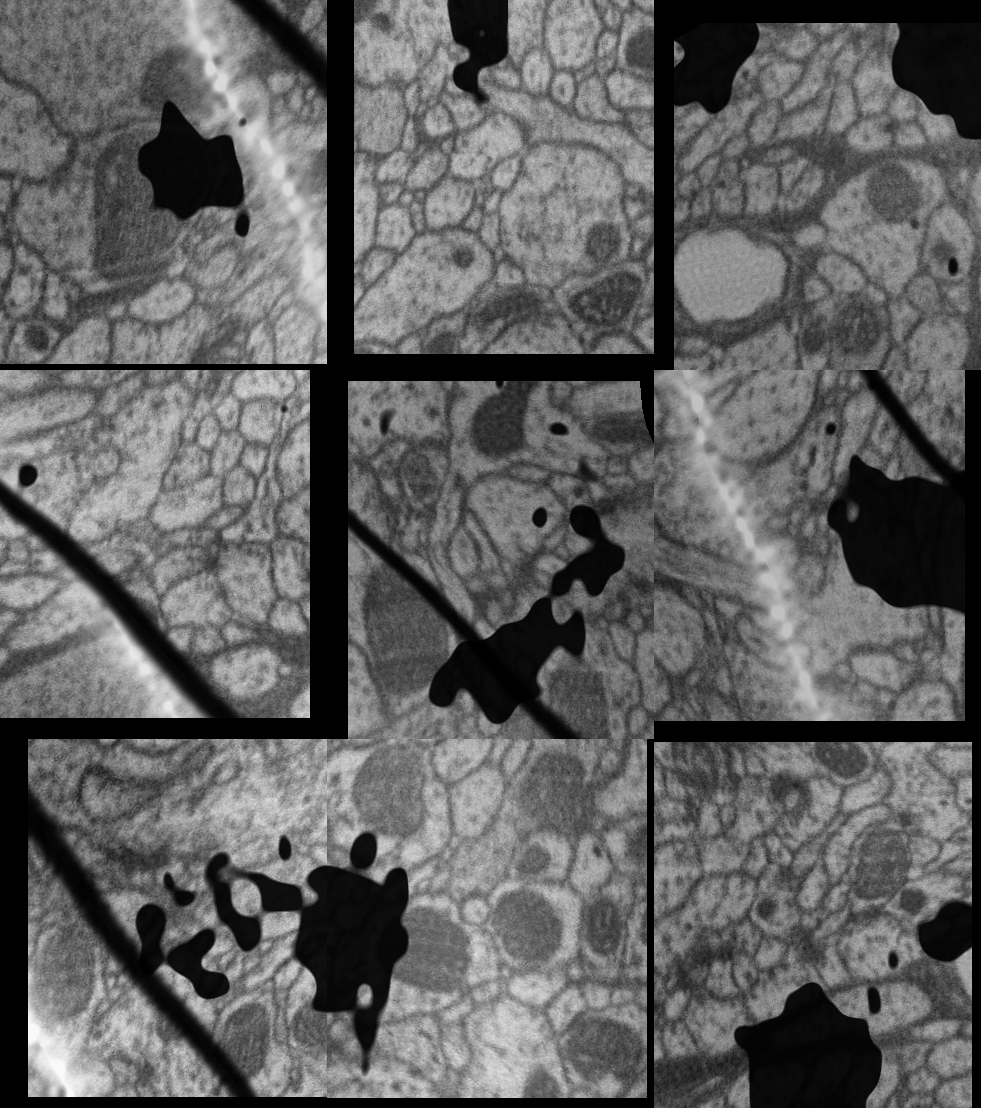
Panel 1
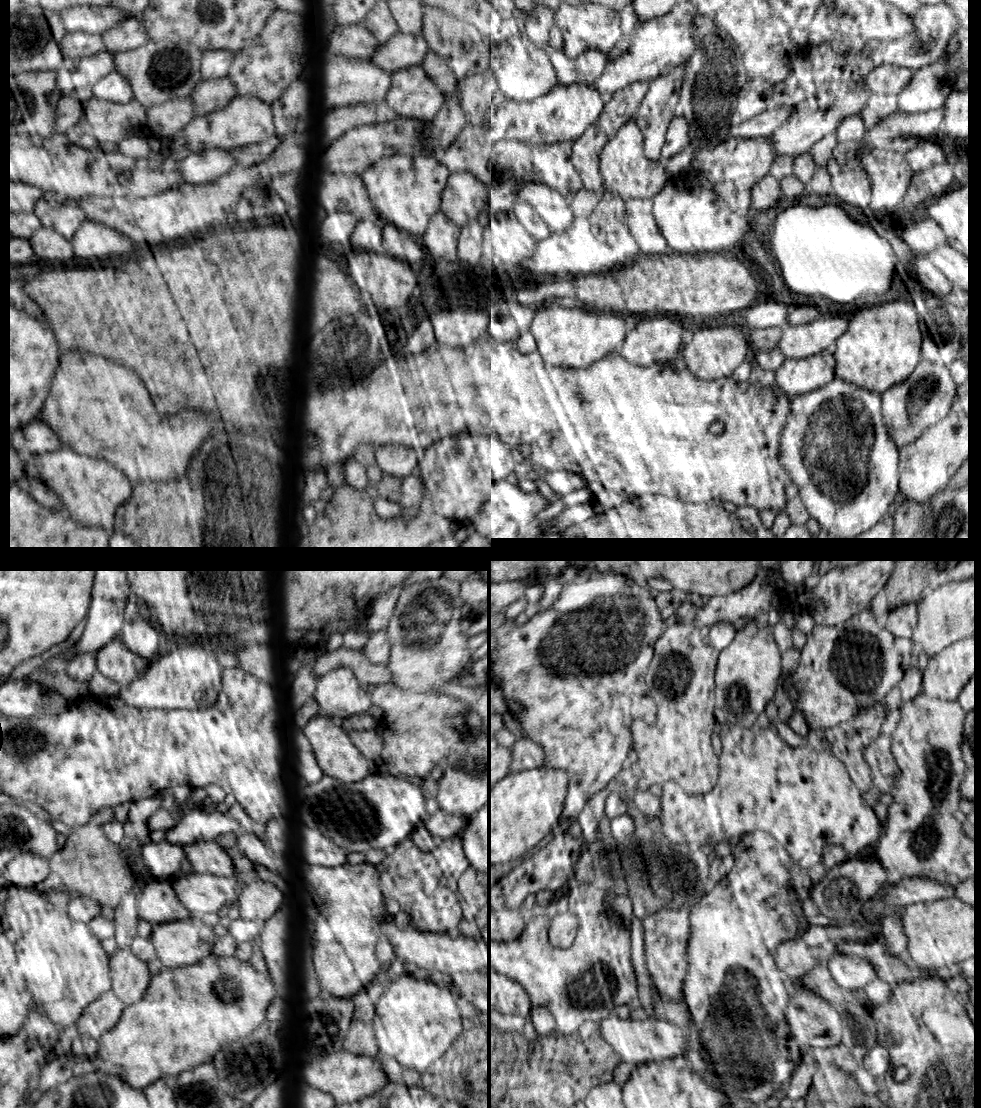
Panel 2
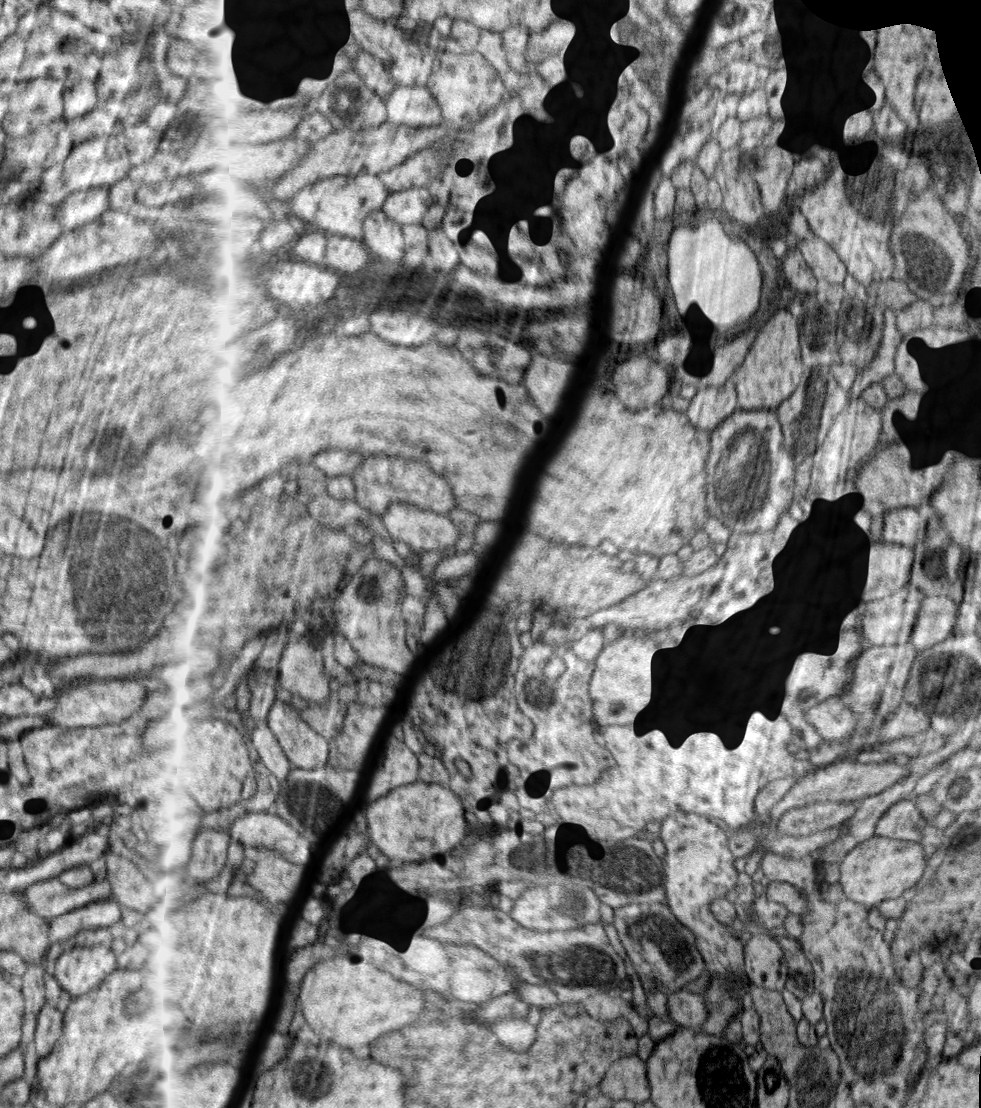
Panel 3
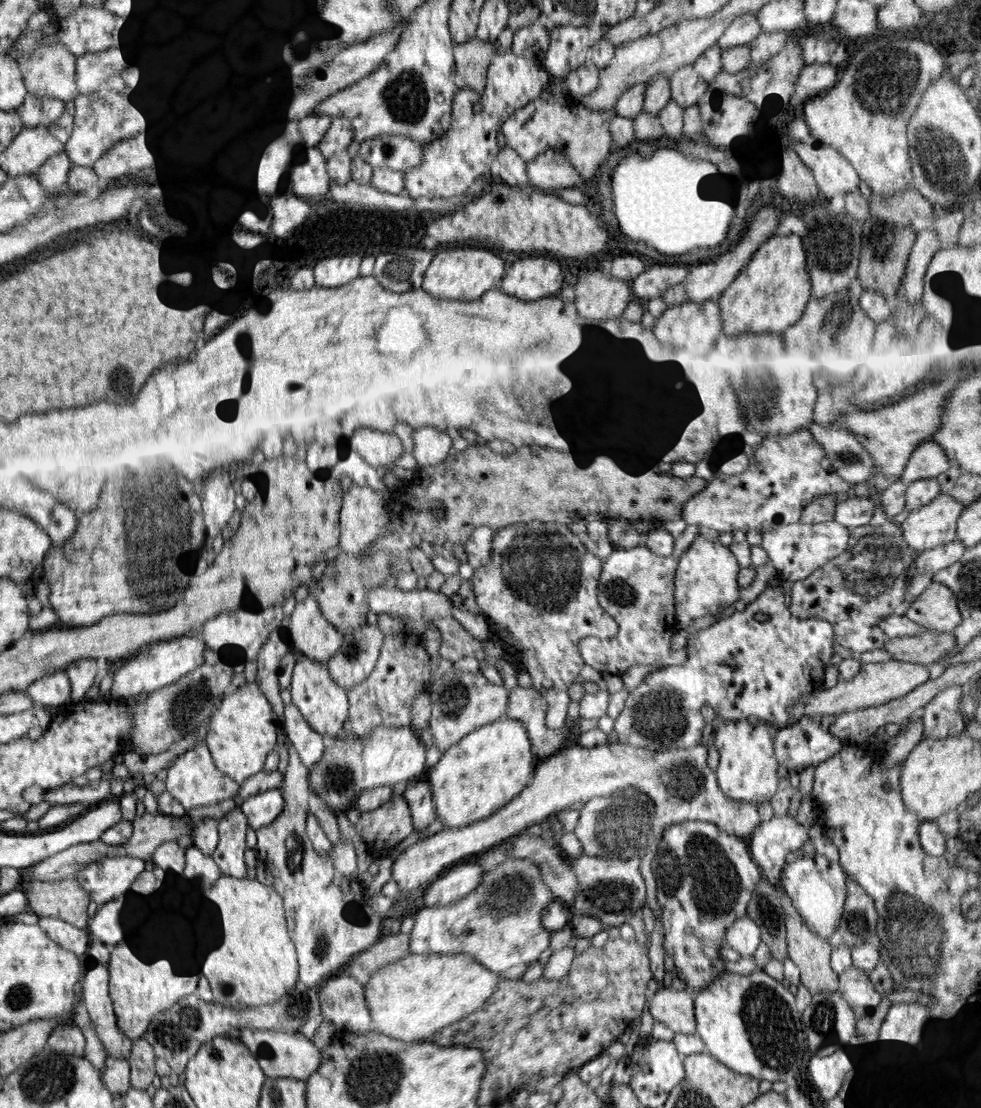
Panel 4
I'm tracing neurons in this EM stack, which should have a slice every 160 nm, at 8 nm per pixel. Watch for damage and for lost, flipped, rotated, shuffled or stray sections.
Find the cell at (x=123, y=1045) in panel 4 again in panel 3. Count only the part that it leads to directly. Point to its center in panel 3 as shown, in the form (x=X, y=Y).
(x=50, y=1023)

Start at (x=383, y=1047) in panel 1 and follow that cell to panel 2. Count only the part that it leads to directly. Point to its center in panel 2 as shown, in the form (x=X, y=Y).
(x=846, y=743)

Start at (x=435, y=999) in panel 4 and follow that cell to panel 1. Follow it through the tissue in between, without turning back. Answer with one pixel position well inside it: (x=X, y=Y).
(x=663, y=626)

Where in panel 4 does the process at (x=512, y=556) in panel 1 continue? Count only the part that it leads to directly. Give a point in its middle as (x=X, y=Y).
(x=937, y=777)

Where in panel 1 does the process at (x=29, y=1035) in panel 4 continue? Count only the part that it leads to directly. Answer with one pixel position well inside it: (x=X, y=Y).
(x=377, y=262)

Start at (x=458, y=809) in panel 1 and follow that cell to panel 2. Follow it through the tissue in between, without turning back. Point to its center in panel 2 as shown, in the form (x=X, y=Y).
(x=928, y=466)

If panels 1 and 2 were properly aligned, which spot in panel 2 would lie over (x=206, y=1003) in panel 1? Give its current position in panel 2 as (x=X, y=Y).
(x=643, y=625)

